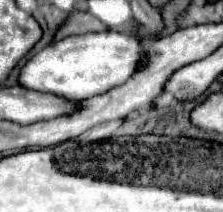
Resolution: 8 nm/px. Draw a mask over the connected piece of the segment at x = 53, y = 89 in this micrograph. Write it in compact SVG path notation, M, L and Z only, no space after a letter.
M86 33L74 35L60 41L52 41L40 53L26 61L20 69L18 85L38 93L52 93L56 97L68 101L82 101L86 97L94 97L106 93L114 85L120 85L138 71L138 63L142 61L142 47L136 37L128 37L122 33Z

